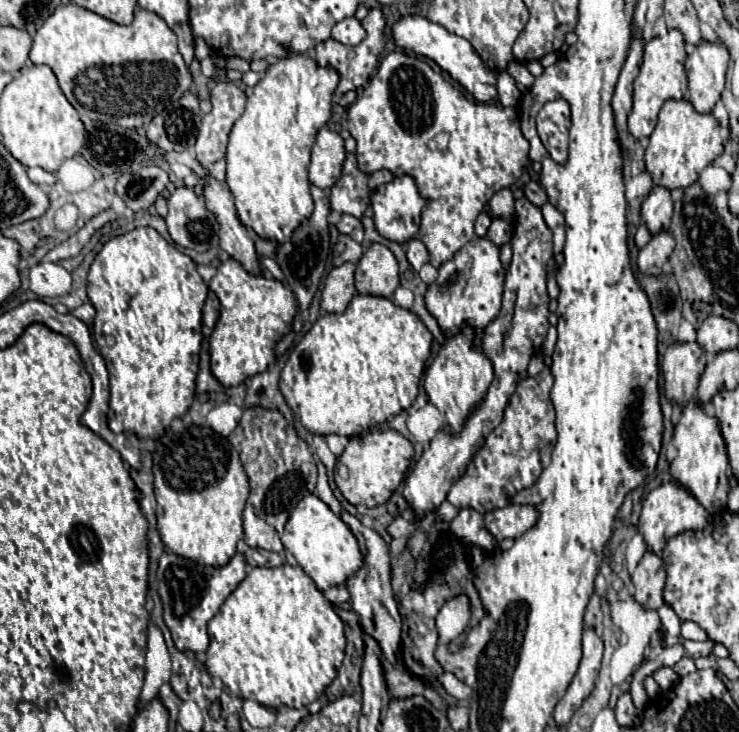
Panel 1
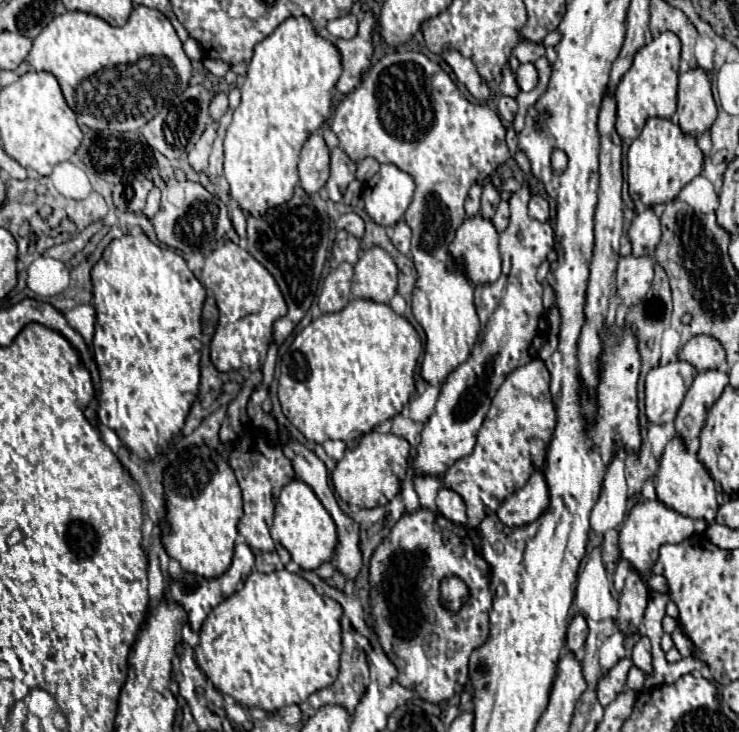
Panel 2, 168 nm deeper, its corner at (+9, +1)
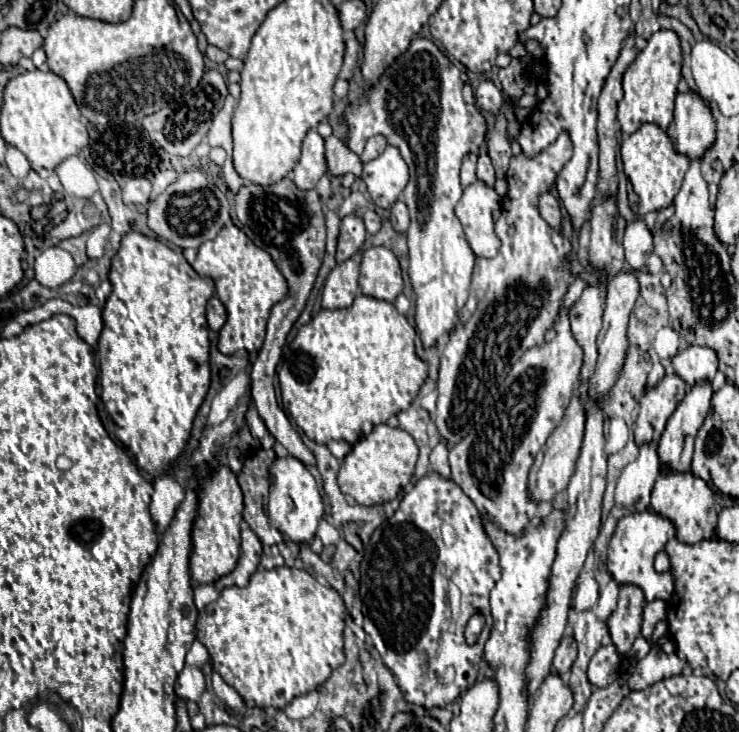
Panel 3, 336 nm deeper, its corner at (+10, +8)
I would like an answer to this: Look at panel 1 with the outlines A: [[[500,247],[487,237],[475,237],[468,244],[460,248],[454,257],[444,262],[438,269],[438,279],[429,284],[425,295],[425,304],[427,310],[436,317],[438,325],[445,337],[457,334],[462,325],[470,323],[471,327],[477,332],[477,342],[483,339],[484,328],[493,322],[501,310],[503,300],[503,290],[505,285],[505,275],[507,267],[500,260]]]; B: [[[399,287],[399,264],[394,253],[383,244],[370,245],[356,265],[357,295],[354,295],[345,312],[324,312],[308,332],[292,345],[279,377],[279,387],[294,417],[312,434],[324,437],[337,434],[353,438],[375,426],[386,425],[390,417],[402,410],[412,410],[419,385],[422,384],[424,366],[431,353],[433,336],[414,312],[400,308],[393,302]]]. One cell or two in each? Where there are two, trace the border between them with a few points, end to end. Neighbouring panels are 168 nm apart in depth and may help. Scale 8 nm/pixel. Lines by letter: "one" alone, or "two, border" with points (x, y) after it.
A: one
B: two, border (357, 294), (382, 295), (392, 299)

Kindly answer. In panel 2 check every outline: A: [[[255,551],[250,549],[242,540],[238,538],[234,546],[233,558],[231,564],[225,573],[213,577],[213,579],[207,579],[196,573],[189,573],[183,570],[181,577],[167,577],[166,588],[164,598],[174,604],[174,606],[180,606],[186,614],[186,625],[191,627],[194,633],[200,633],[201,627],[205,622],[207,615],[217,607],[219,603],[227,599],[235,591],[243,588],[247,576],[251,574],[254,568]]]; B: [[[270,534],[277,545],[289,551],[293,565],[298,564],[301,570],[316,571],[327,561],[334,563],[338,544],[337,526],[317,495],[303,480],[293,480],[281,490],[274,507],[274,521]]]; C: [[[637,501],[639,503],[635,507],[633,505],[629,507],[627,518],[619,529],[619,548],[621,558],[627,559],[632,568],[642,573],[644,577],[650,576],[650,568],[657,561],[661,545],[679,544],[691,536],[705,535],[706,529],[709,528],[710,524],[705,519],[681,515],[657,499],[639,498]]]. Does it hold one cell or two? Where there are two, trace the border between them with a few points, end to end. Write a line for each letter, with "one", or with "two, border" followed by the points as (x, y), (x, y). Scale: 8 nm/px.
A: one
B: one
C: one

